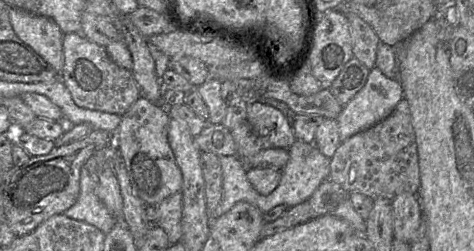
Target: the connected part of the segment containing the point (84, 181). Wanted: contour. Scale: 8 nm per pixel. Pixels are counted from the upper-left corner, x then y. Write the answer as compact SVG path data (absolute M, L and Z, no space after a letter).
M86 164L80 172L80 192L76 202L63 212L68 218L84 221L97 227L105 235L121 221L107 210L96 194L96 184Z

